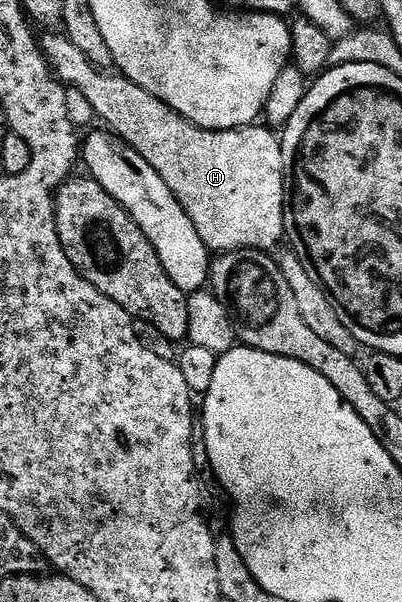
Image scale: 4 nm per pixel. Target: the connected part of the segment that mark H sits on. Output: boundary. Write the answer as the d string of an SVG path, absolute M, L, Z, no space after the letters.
M66 34L42 37L41 47L47 63L51 66L56 80L67 88L81 90L81 94L93 106L96 117L104 120L106 127L114 135L126 142L130 148L137 150L157 174L173 190L177 202L189 214L193 226L197 226L197 234L201 234L201 242L212 253L237 252L252 248L255 252L270 253L280 247L284 239L283 223L285 214L283 205L283 146L280 137L270 127L248 126L246 128L230 128L224 132L215 132L212 128L198 128L181 114L174 112L165 102L161 102L149 90L137 86L122 74L107 77L106 71L100 70L69 42Z

